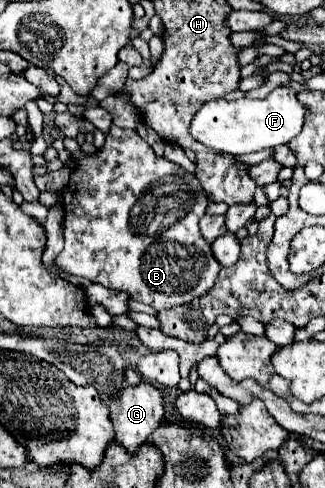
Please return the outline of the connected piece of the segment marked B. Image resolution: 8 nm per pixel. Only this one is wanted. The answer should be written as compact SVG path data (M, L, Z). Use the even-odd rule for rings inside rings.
M111 125L109 133L105 135L105 143L101 149L97 149L93 155L85 155L81 151L81 145L77 143L77 139L69 139L65 137L63 139L63 145L65 149L69 151L71 155L71 161L75 163L73 169L71 169L71 179L67 183L67 187L63 189L61 193L61 203L65 207L65 247L63 251L57 255L55 259L55 265L59 269L63 269L65 273L69 275L75 275L75 277L85 277L89 279L91 283L99 283L103 287L109 287L109 289L117 289L117 291L125 291L129 293L131 299L135 301L141 301L141 303L147 303L151 305L155 311L161 311L161 309L171 309L171 307L177 307L177 305L185 305L189 303L191 299L195 297L201 297L203 293L209 291L209 287L215 283L215 277L217 273L221 271L221 265L213 259L213 253L211 253L211 245L201 237L199 233L199 219L205 215L205 209L209 205L209 199L205 195L205 191L201 189L201 183L197 181L195 175L189 175L183 167L163 159L163 157L157 157L153 153L153 149L137 135L135 129L123 129L123 127L117 127L117 125Z

